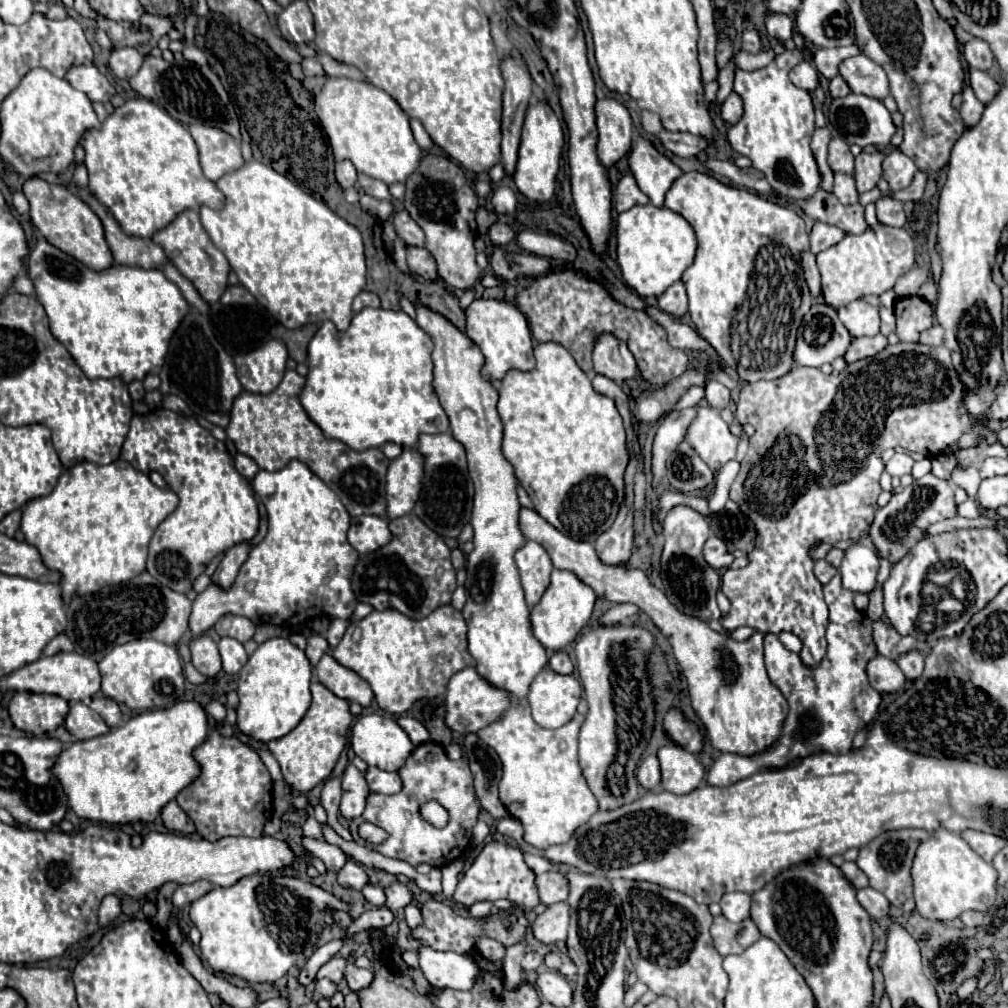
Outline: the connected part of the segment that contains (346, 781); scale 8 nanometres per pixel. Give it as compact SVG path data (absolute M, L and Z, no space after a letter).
M349 764L343 778L341 778L341 788L343 788L343 798L341 798L341 814L347 820L353 820L363 814L365 810L365 800L369 796L369 786L365 782L365 776Z

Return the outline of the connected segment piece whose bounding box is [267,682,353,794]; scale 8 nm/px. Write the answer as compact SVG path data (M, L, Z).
M321 682L311 684L313 702L307 710L305 718L299 722L295 730L291 730L287 736L273 740L267 744L271 754L277 758L283 778L289 786L297 788L301 794L307 794L311 788L315 788L319 782L323 782L335 768L343 748L345 748L345 736L353 722L353 714L349 712L349 702L335 696L331 690L327 690Z

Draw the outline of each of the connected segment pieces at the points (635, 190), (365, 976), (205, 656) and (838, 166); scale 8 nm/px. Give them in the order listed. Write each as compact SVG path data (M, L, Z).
M625 174L619 184L617 184L617 192L615 192L615 210L617 212L625 212L635 204L649 204L649 196L643 194L633 178L633 174Z
M349 962L347 968L345 968L345 978L349 982L351 992L361 992L361 990L365 990L373 982L373 972L357 968L353 962Z
M197 636L189 644L191 662L203 676L215 676L221 670L221 656L217 644L209 636Z
M831 138L831 142L829 142L829 166L833 172L853 174L853 154L843 138Z

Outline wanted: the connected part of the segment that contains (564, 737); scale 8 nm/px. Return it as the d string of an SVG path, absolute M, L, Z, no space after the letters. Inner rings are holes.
M519 698L517 706L513 704L501 722L489 724L477 732L503 762L503 778L499 784L501 802L509 814L523 824L525 842L539 850L569 842L575 830L597 812L597 800L585 786L577 764L577 738L583 720L581 714L575 714L571 722L557 730L541 728L533 722L527 700Z

